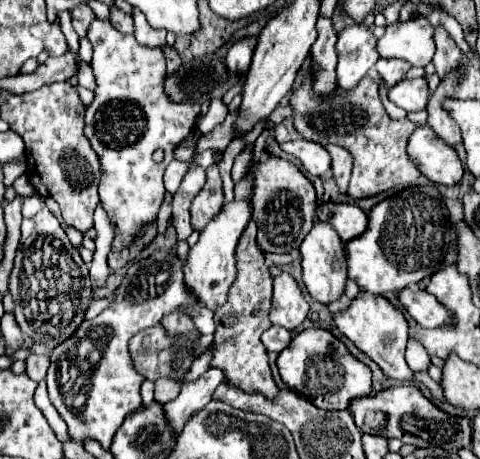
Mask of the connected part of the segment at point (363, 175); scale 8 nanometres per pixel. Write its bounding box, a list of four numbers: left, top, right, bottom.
[291,70,421,200]

